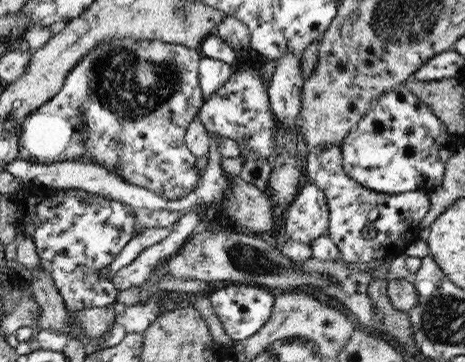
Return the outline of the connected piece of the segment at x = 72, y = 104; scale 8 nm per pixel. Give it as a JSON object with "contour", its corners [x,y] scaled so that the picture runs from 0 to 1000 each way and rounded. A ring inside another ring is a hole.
{"contour":[[[269,102],[262,108],[230,108],[215,116],[206,138],[196,138],[189,149],[170,166],[170,177],[148,199],[142,229],[116,271],[110,271],[97,290],[86,293],[73,309],[67,309],[45,354],[45,381],[39,387],[41,436],[88,453],[114,453],[135,448],[138,442],[166,442],[187,450],[219,456],[237,478],[249,478],[267,492],[282,511],[303,517],[338,536],[338,544],[355,555],[385,555],[402,539],[411,539],[415,522],[434,500],[437,478],[424,467],[424,434],[402,409],[396,378],[406,343],[428,326],[430,298],[439,287],[437,257],[428,240],[428,177],[437,155],[428,135],[402,133],[391,122],[368,122],[342,108],[288,108]]]}

